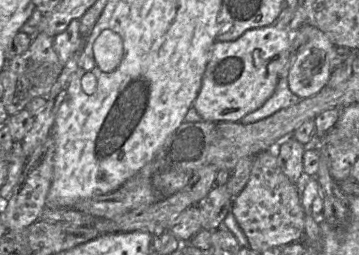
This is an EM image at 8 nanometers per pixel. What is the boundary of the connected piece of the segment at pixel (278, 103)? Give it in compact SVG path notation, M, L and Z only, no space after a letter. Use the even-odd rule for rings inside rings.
M286 63L281 71L281 78L272 96L257 110L240 119L242 124L250 124L267 118L279 110L289 108L301 101L301 98L293 94L288 84L288 71L292 65Z

